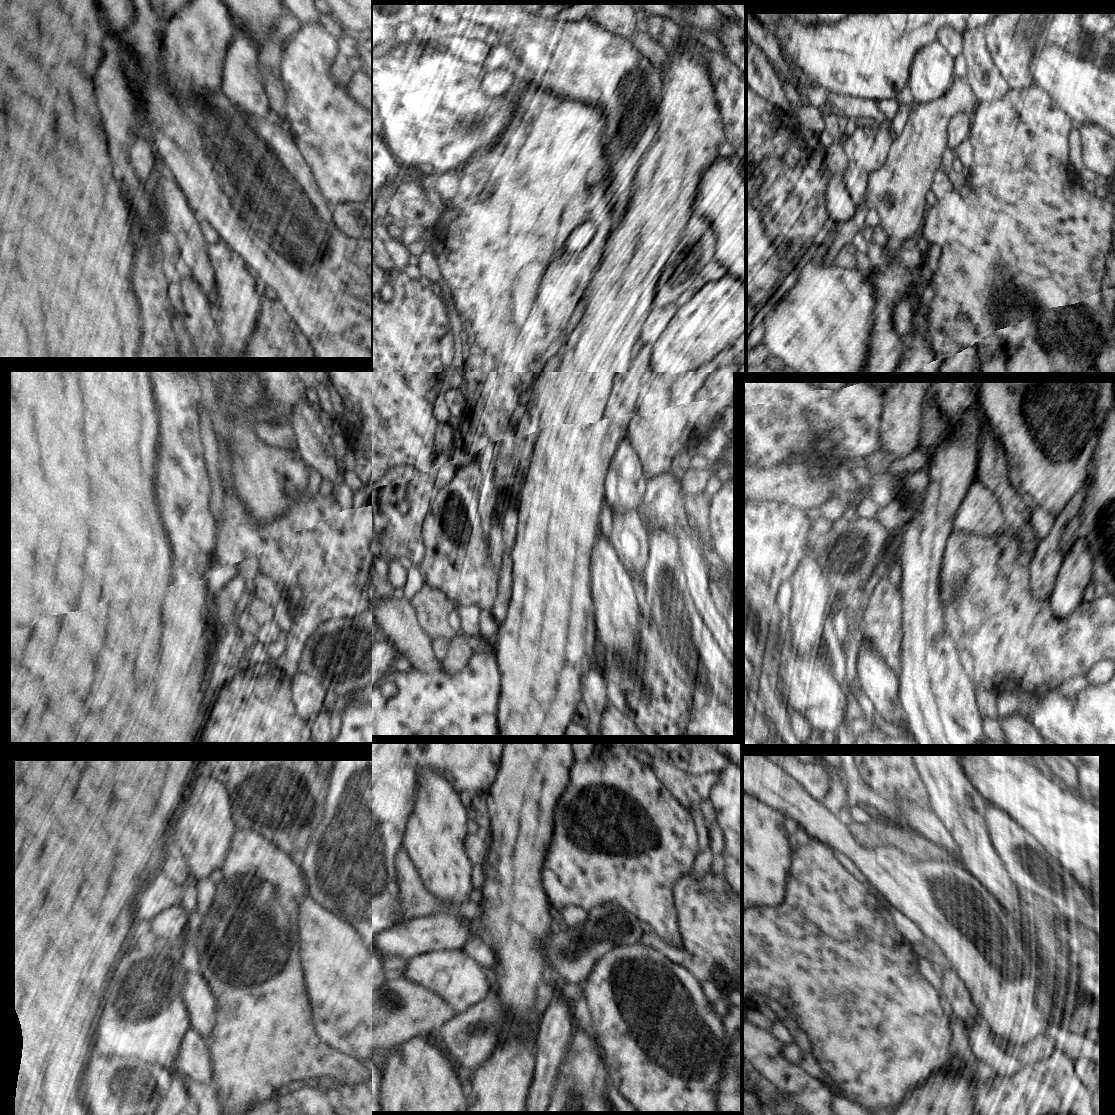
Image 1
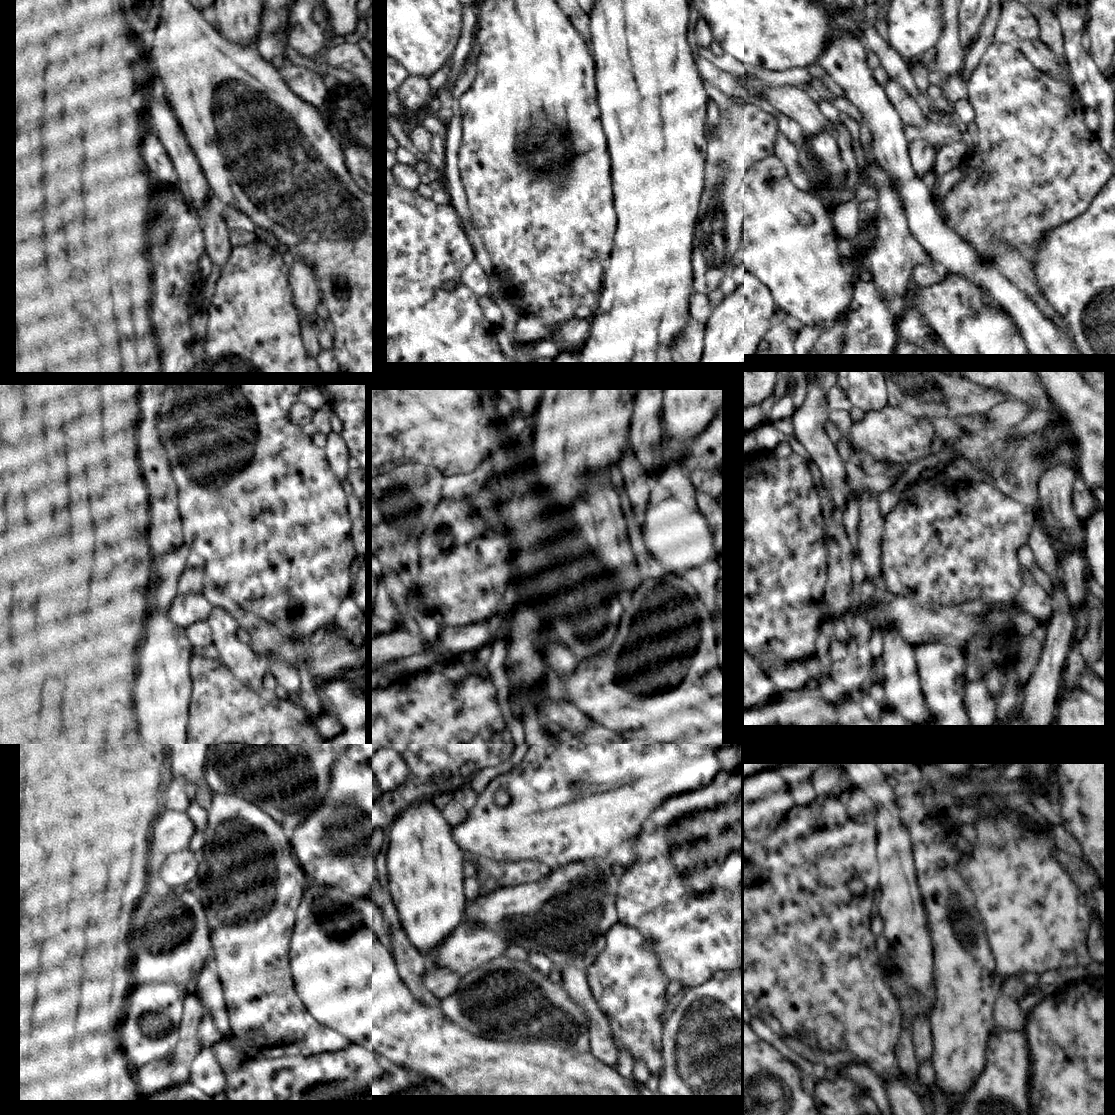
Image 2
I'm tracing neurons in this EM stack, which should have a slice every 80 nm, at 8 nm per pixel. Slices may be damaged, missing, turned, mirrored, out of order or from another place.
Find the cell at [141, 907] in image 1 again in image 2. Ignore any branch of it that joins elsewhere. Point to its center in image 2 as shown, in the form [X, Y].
[176, 831]

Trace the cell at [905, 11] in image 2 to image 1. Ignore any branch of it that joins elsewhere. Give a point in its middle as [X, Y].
[932, 72]

